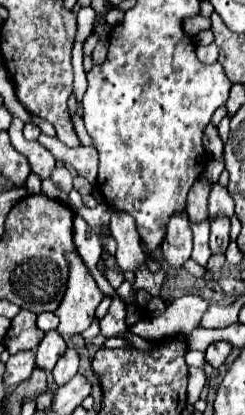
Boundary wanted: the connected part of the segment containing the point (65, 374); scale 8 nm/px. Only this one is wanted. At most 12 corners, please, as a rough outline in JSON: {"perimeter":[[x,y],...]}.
{"perimeter":[[73,348],[53,368],[57,386],[77,374],[79,356]]}

